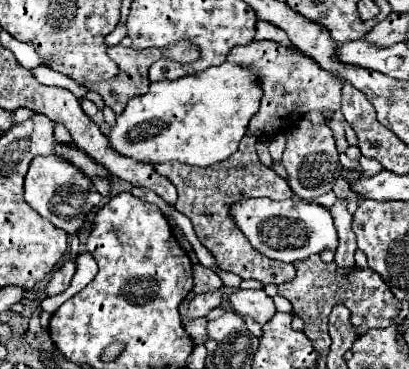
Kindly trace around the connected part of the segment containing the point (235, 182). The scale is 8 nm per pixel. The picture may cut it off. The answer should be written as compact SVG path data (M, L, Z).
M246 135L234 155L230 159L224 159L222 163L214 163L214 167L186 167L184 163L154 163L154 169L166 177L176 189L178 189L178 203L176 209L184 213L202 241L202 245L212 253L216 259L216 265L222 271L236 273L238 277L254 279L264 285L274 283L286 283L292 281L296 275L296 269L288 263L266 259L262 253L254 251L248 239L234 227L234 221L230 219L230 205L242 198L268 197L281 201L294 195L288 183L278 177L270 167L262 165L256 155L256 137Z

